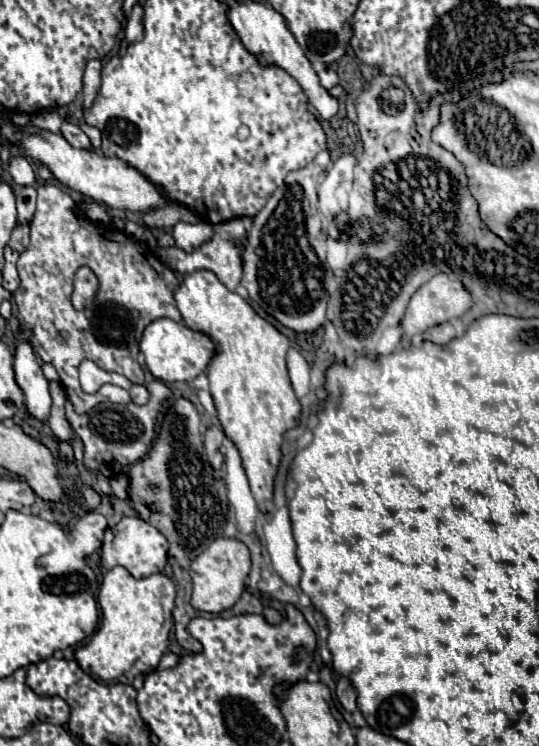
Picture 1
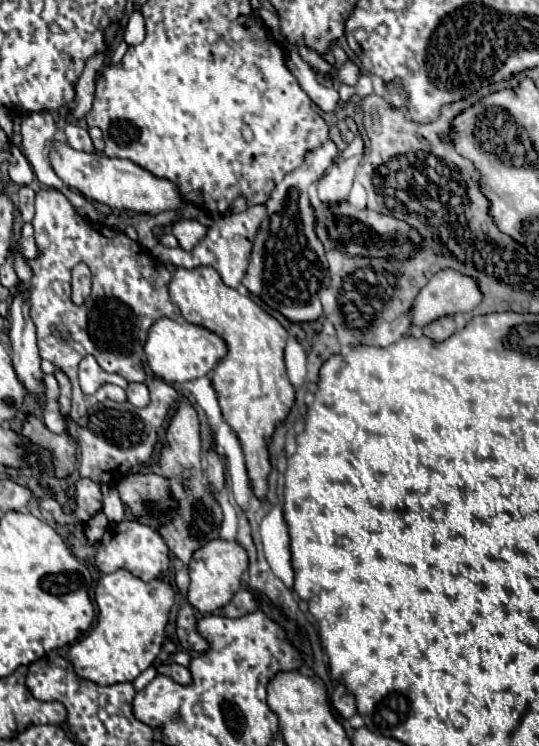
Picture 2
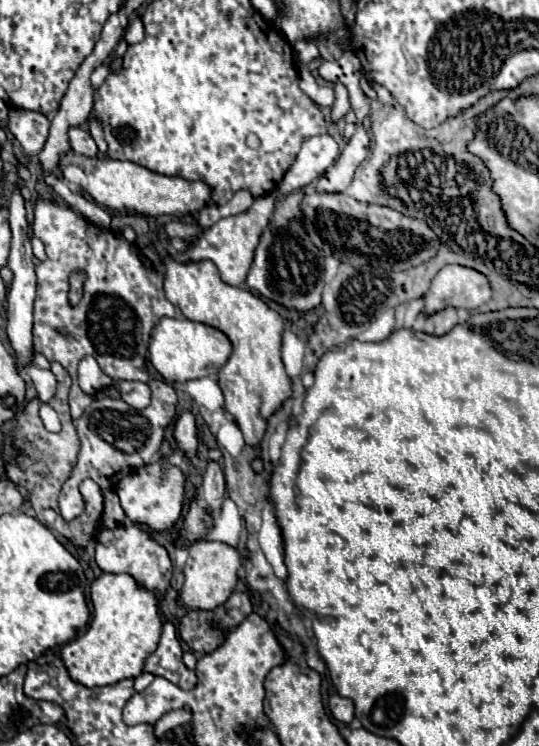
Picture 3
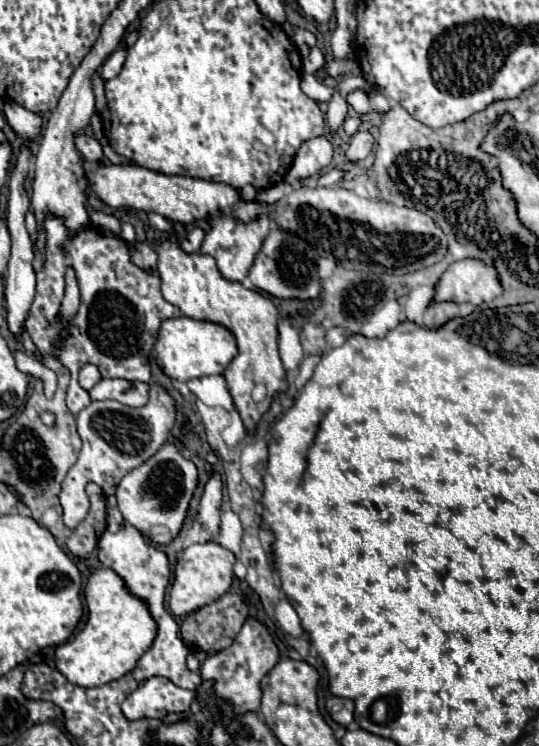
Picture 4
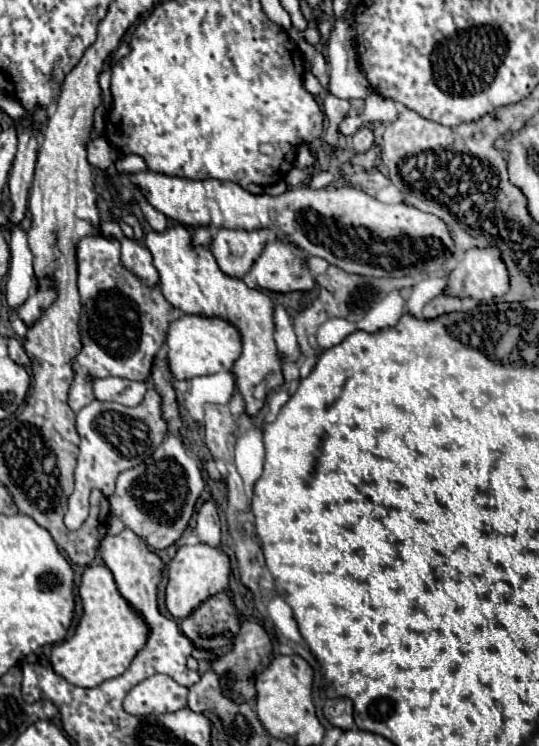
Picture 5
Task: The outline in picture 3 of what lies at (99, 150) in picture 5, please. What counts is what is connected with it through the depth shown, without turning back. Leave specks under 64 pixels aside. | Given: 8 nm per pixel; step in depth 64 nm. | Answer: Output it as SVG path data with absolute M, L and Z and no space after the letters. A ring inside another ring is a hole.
M78 126L70 128L68 138L70 138L70 146L74 152L84 154L84 156L96 156L98 154L98 148L96 148L92 136L84 128L78 128Z

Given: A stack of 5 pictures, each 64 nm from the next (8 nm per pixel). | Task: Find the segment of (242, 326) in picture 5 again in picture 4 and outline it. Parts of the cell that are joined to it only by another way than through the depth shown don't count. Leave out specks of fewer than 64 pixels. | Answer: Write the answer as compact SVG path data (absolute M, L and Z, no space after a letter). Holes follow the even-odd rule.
M172 240L158 244L158 274L162 278L162 296L170 304L180 308L184 316L222 324L234 334L238 354L226 366L222 376L226 378L230 396L234 400L234 408L238 410L246 430L254 434L260 418L270 410L274 396L280 392L286 392L288 388L286 370L278 354L280 314L276 306L268 298L264 298L260 292L248 290L240 282L224 280L212 256L186 254L180 250L178 242L172 242ZM256 384L264 384L268 390L262 402L252 400L252 390Z

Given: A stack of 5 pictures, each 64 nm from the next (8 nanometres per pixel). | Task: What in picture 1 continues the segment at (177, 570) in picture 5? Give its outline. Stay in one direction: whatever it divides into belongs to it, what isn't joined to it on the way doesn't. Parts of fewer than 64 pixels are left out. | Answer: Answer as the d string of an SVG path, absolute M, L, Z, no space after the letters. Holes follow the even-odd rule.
M216 538L192 562L192 582L194 582L192 606L210 614L230 610L246 590L248 574L250 574L250 550L246 548L246 544L236 538Z

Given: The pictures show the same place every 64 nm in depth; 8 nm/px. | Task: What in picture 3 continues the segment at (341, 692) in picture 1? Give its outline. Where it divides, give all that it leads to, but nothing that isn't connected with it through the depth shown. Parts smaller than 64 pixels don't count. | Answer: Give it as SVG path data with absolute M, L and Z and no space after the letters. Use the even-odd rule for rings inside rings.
M332 694L328 700L328 708L336 720L352 720L354 718L354 702L350 698Z

